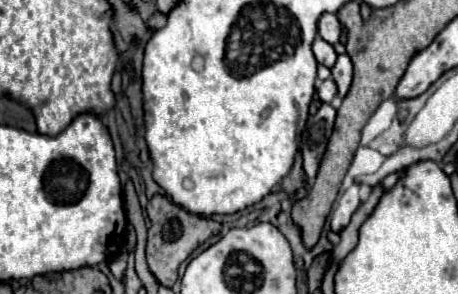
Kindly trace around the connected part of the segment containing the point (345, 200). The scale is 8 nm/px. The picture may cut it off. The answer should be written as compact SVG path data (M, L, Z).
M351 184L351 188L347 188L341 194L339 204L331 216L331 230L341 232L349 224L349 220L357 208L359 208L359 184Z

